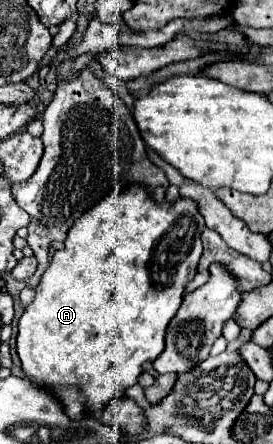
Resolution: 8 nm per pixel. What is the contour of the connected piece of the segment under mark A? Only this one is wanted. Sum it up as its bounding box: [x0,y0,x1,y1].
[16,184,204,418]

